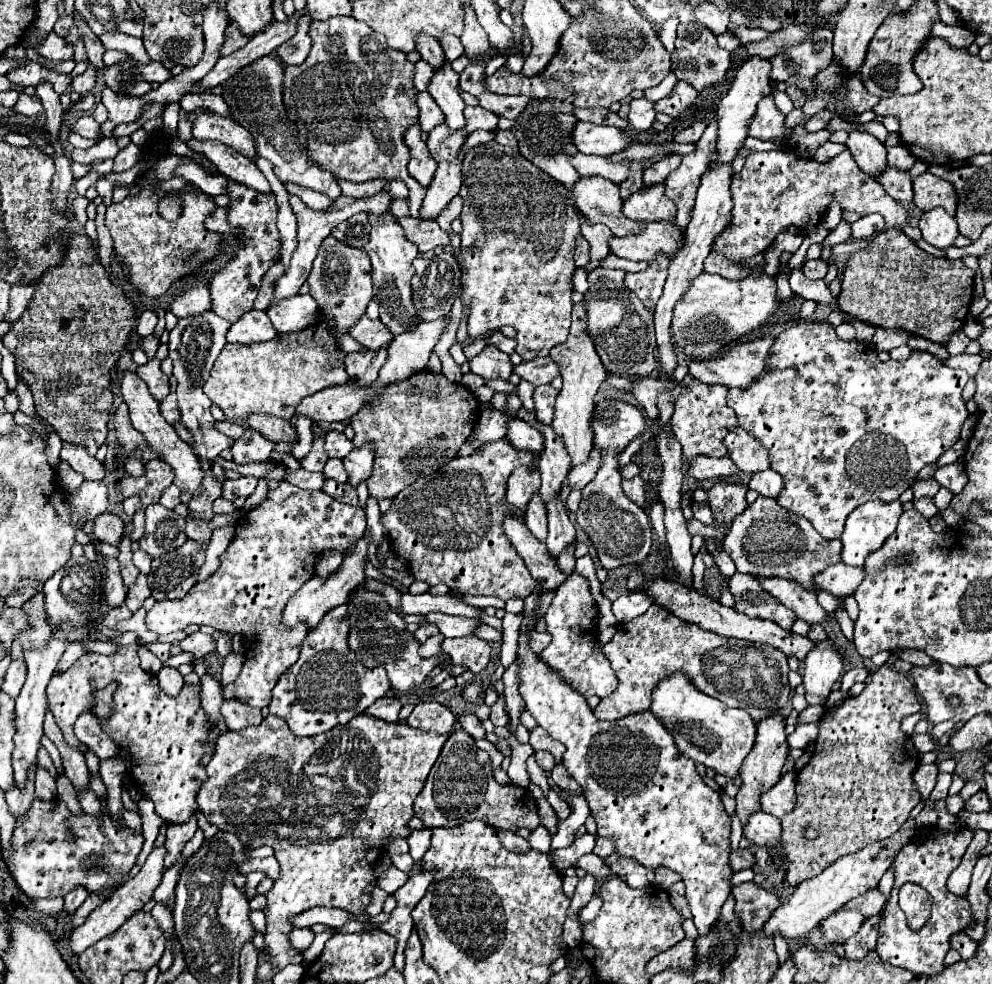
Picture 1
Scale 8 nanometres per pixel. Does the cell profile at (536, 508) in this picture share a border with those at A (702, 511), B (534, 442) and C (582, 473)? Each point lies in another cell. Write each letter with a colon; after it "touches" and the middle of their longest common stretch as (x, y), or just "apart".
A: apart
B: apart
C: apart

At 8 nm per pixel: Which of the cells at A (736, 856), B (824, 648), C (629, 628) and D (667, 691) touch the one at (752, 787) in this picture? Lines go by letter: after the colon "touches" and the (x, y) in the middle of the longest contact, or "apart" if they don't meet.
A: apart
B: apart
C: touches (768, 717)
D: touches (749, 750)

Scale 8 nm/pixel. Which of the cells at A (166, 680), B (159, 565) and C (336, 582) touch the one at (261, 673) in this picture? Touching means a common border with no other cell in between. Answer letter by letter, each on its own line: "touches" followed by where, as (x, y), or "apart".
A: apart
B: touches (178, 597)
C: touches (285, 606)

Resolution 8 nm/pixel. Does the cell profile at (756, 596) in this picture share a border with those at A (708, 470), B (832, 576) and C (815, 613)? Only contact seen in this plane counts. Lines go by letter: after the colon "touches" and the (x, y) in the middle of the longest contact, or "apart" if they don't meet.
A: apart
B: apart
C: touches (776, 599)

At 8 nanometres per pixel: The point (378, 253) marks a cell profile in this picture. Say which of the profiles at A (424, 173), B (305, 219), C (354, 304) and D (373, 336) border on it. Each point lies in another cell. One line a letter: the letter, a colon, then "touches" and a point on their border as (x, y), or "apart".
A: apart
B: touches (378, 214)
C: touches (371, 270)
D: touches (386, 327)

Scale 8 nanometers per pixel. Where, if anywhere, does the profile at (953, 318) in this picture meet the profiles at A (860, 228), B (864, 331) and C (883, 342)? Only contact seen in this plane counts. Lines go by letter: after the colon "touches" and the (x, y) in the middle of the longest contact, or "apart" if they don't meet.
A: touches (877, 234)
B: touches (867, 322)
C: touches (895, 327)

